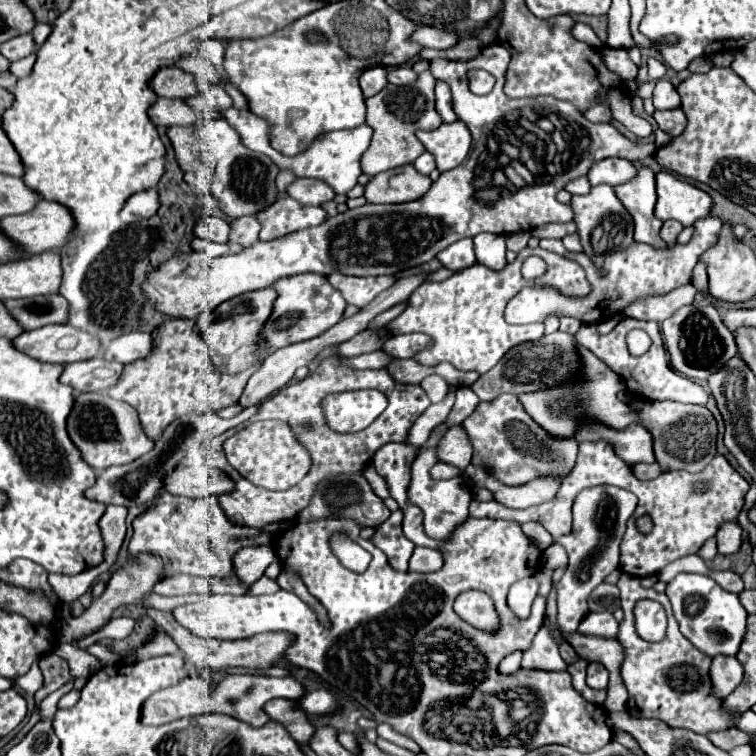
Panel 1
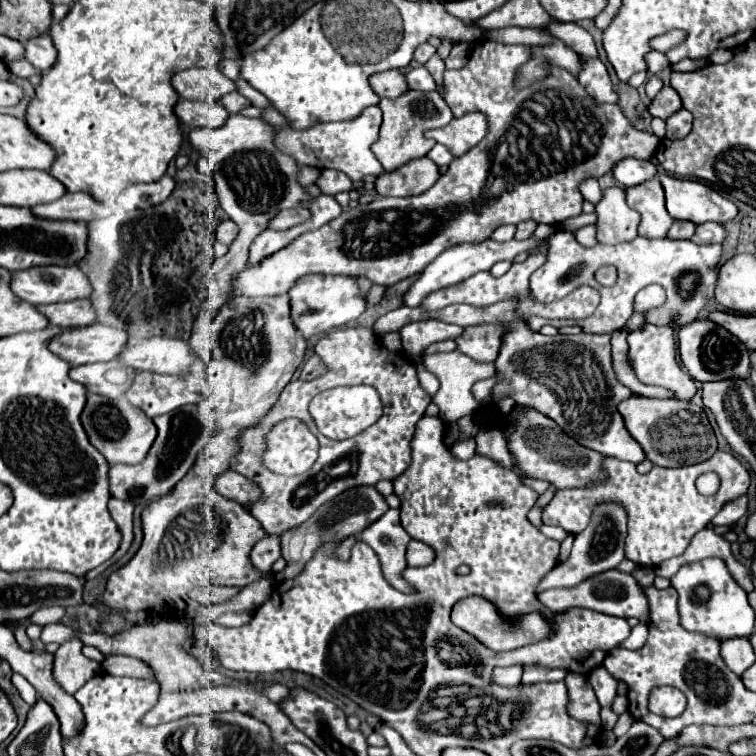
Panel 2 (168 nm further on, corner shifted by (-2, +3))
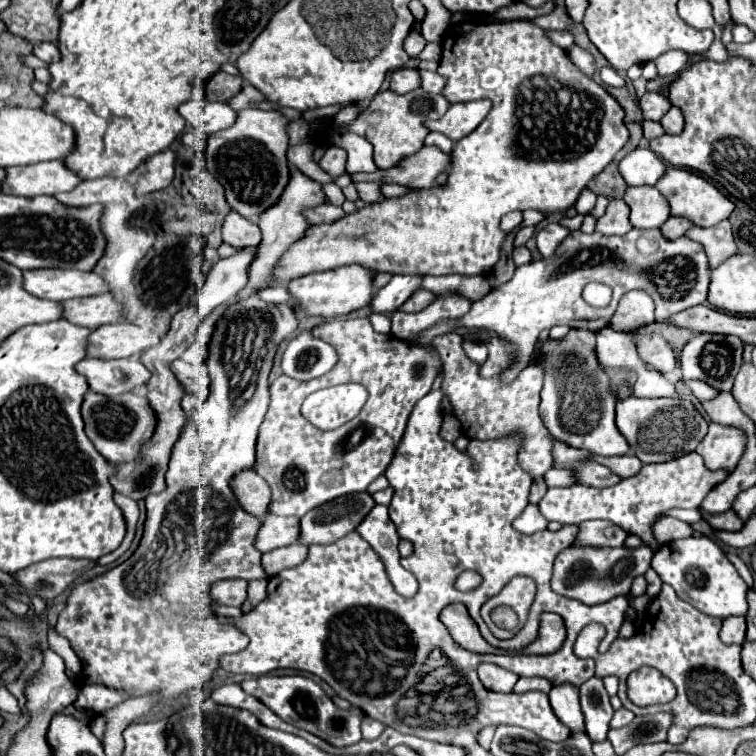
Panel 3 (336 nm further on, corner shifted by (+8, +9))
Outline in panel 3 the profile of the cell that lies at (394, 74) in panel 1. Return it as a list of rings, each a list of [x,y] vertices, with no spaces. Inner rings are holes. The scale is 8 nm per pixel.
[[[420,69],[418,71],[420,77],[422,77],[422,89],[428,91],[428,93],[440,93],[442,87],[444,87],[444,77],[440,77],[438,73],[432,73],[432,71],[424,71]]]

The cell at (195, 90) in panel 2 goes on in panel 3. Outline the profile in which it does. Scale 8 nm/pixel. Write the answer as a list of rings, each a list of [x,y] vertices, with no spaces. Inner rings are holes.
[[[224,71],[214,73],[206,83],[204,83],[204,97],[208,101],[226,101],[232,95],[236,95],[242,87],[242,77],[240,75],[228,75]]]

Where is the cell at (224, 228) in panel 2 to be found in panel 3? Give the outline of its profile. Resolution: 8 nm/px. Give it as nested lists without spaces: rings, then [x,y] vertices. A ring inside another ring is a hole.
[[[230,211],[222,223],[222,241],[232,247],[254,247],[260,241],[260,227]]]

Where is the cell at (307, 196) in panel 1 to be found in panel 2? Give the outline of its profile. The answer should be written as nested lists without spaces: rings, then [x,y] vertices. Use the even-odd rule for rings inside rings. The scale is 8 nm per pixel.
[[[324,169],[320,179],[316,181],[316,185],[322,189],[324,195],[336,195],[340,191],[350,191],[352,189],[352,179],[336,169]]]

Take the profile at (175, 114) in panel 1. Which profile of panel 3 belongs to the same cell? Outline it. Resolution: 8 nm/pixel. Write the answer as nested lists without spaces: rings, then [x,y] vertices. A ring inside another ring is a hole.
[[[194,97],[190,101],[182,103],[178,107],[178,113],[190,123],[196,131],[212,135],[216,131],[222,131],[230,127],[236,119],[236,113],[226,105],[226,101],[197,100]]]

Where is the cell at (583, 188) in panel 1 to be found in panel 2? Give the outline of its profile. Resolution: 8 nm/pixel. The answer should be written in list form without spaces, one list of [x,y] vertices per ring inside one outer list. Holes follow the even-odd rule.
[[[588,179],[588,181],[584,181],[584,183],[580,185],[580,189],[582,189],[584,199],[586,199],[586,201],[590,201],[592,205],[596,205],[596,203],[602,199],[602,191],[600,191],[600,187],[598,187],[598,181],[596,181],[596,179]]]

